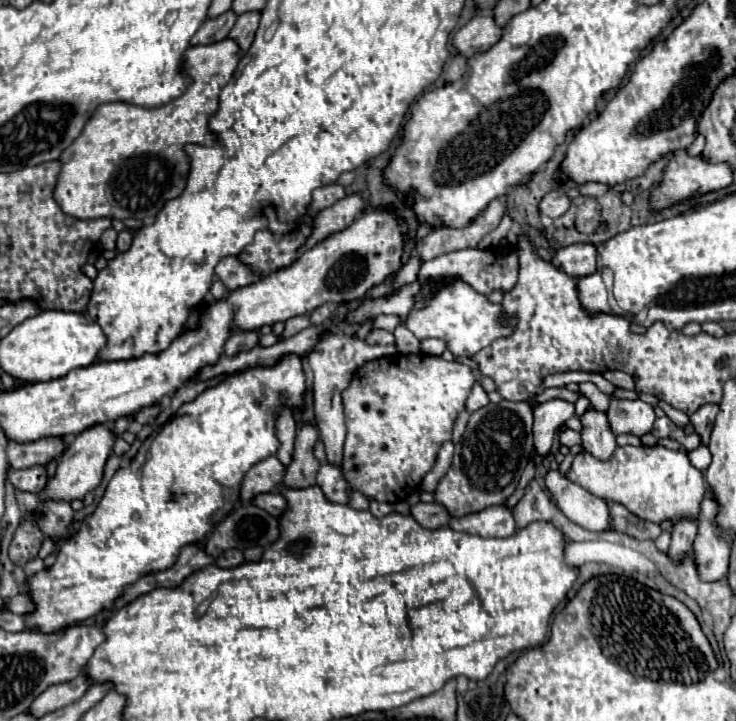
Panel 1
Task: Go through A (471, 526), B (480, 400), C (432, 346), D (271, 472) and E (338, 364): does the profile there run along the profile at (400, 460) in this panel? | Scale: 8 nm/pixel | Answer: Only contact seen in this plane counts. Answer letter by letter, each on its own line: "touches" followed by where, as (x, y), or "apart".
A: apart
B: touches (469, 393)
C: touches (430, 353)
D: apart
E: touches (342, 402)

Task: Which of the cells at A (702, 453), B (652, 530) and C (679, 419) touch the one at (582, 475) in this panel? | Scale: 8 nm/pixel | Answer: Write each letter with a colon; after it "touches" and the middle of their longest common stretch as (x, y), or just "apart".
A: touches (693, 464)
B: touches (633, 513)
C: apart

